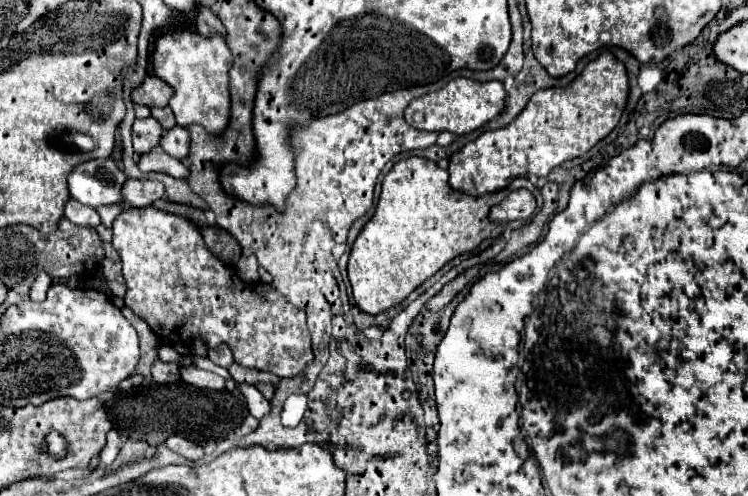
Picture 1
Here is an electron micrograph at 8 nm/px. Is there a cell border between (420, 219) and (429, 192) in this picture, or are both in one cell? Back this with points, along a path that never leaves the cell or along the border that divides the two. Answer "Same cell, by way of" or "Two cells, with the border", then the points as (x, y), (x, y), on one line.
Same cell, by way of (430, 213)

